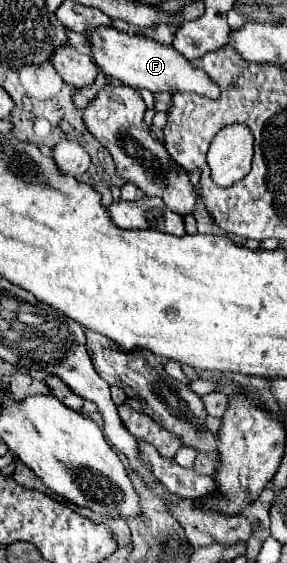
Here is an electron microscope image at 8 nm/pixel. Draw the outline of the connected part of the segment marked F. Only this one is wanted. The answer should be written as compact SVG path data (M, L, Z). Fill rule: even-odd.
M102 25L88 31L88 47L96 67L104 71L110 79L118 79L128 87L148 89L152 93L194 91L198 95L206 95L212 99L218 97L218 87L206 77L206 73L192 67L192 63L180 57L180 53L174 51L170 45L160 45L158 41L148 39L144 35L116 31L112 25Z

